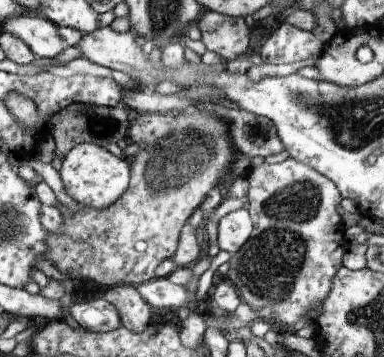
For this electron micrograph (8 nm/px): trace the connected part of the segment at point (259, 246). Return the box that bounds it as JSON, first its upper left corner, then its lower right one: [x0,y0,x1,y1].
[226,157,349,326]

